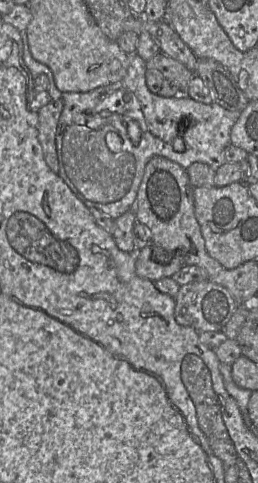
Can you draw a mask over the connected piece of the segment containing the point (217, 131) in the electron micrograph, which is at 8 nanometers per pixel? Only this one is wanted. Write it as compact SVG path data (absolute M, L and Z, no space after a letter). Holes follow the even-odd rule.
M26 31L20 33L23 59L29 72L33 78L45 74L49 80L48 93L52 100L63 100L63 109L55 134L58 175L87 208L98 209L114 220L128 210L134 209L146 164L154 156L165 157L185 170L192 163L202 162L216 171L227 162L224 150L231 144L231 129L239 119L241 111L229 111L213 102L204 104L193 100L187 94L162 97L152 93L146 85L146 61L137 52L127 54L128 69L122 80L88 92L61 92L55 85L50 68L31 55ZM184 122L188 123L188 126L184 127ZM177 137L183 139L185 146L183 152L177 152L173 148L173 142Z

